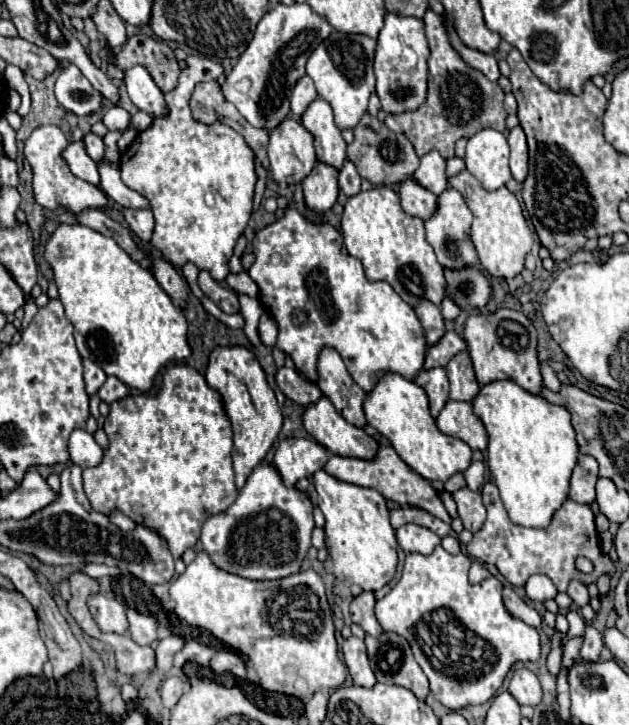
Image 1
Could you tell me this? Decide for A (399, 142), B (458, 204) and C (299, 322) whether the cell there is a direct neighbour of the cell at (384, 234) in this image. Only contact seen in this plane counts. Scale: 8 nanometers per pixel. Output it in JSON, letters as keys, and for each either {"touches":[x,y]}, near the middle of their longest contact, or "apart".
{"A":{"touches":[385,185]},"B":{"touches":[432,248]},"C":{"touches":[366,276]}}

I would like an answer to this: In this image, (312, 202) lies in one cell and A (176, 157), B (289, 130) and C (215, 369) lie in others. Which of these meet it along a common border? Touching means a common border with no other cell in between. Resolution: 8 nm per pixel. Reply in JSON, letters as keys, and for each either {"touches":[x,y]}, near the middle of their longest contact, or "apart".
{"A":"apart","B":{"touches":[309,173]},"C":"apart"}

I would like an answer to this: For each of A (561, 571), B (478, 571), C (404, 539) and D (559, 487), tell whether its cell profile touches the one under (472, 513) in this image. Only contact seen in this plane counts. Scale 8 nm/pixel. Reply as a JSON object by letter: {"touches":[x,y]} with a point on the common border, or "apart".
{"A":{"touches":[485,512]},"B":"apart","C":"apart","D":"apart"}

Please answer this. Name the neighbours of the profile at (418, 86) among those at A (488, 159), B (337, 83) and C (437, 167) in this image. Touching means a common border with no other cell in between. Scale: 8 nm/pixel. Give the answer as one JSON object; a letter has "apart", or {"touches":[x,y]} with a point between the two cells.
{"A":"apart","B":{"touches":[373,66]},"C":"apart"}

